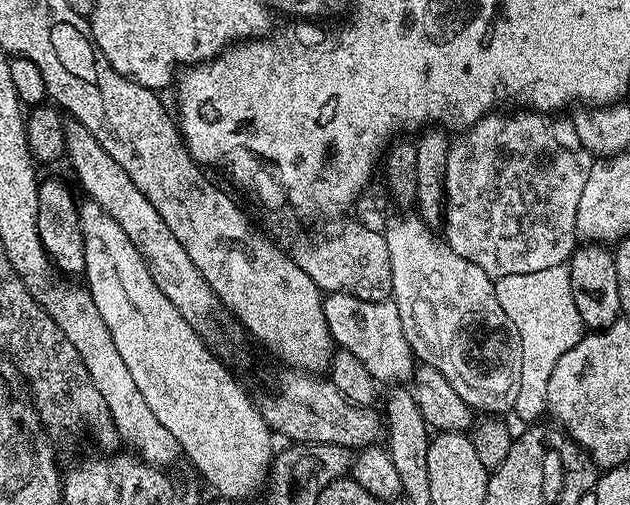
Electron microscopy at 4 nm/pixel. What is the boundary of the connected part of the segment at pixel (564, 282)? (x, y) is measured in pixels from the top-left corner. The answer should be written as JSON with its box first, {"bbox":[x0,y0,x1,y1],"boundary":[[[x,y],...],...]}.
{"bbox":[494,263,584,422],"boundary":[[[563,263],[526,274],[500,276],[494,280],[494,289],[500,306],[504,306],[504,314],[512,318],[522,335],[524,370],[520,370],[520,398],[516,398],[512,412],[526,420],[522,422],[534,422],[541,417],[538,416],[541,412],[547,411],[548,378],[552,378],[556,362],[560,362],[584,335],[580,310],[576,310],[572,299],[570,269]]]}

